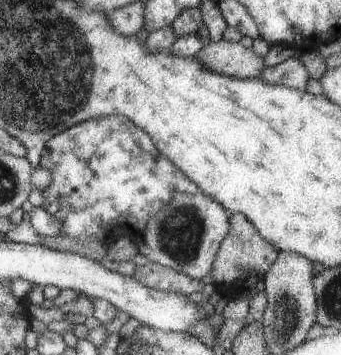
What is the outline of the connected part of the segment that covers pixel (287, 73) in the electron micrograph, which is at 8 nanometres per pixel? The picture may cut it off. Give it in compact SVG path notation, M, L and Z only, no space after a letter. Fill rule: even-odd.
M295 57L284 60L272 68L266 68L259 77L264 83L306 91L309 75L306 68Z

